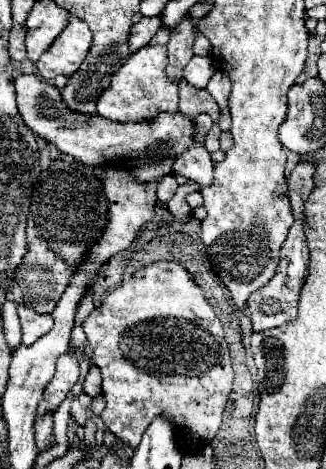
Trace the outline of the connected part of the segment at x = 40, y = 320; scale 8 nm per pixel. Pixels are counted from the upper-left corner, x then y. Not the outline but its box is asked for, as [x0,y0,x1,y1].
[19,306,53,346]

